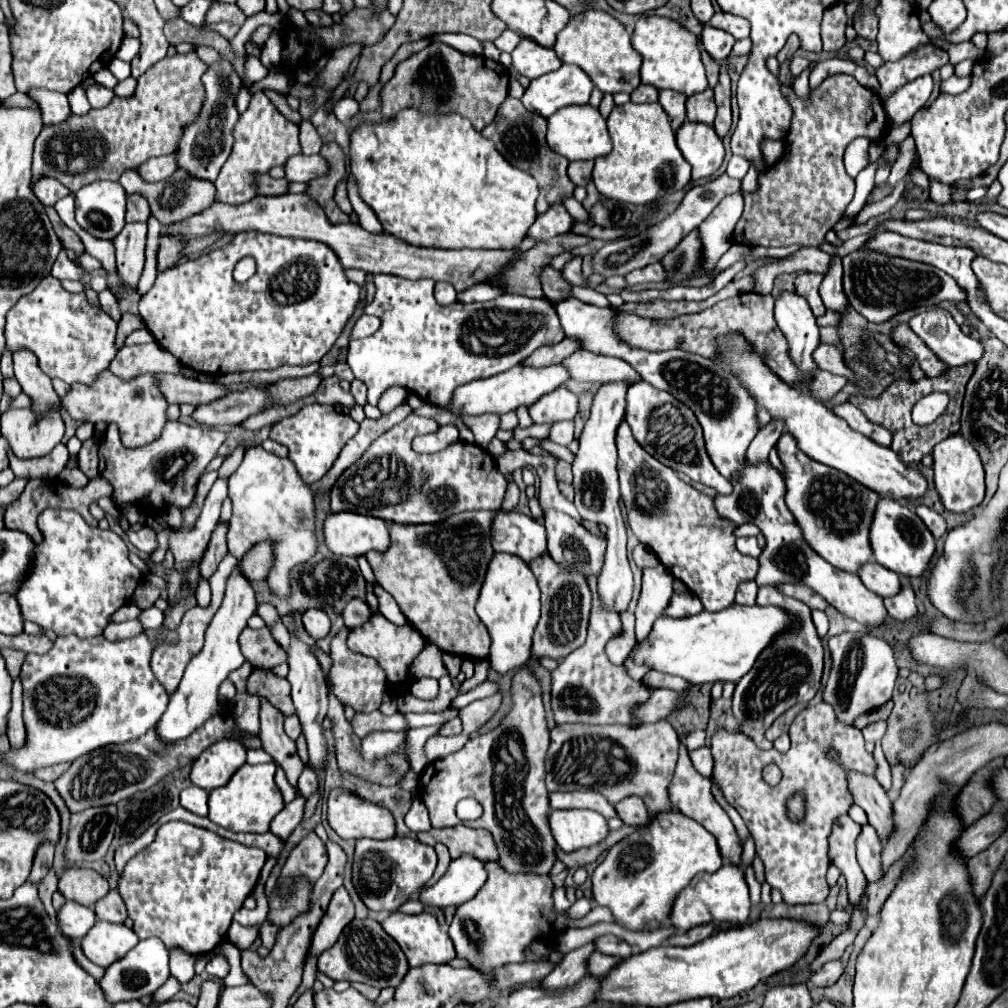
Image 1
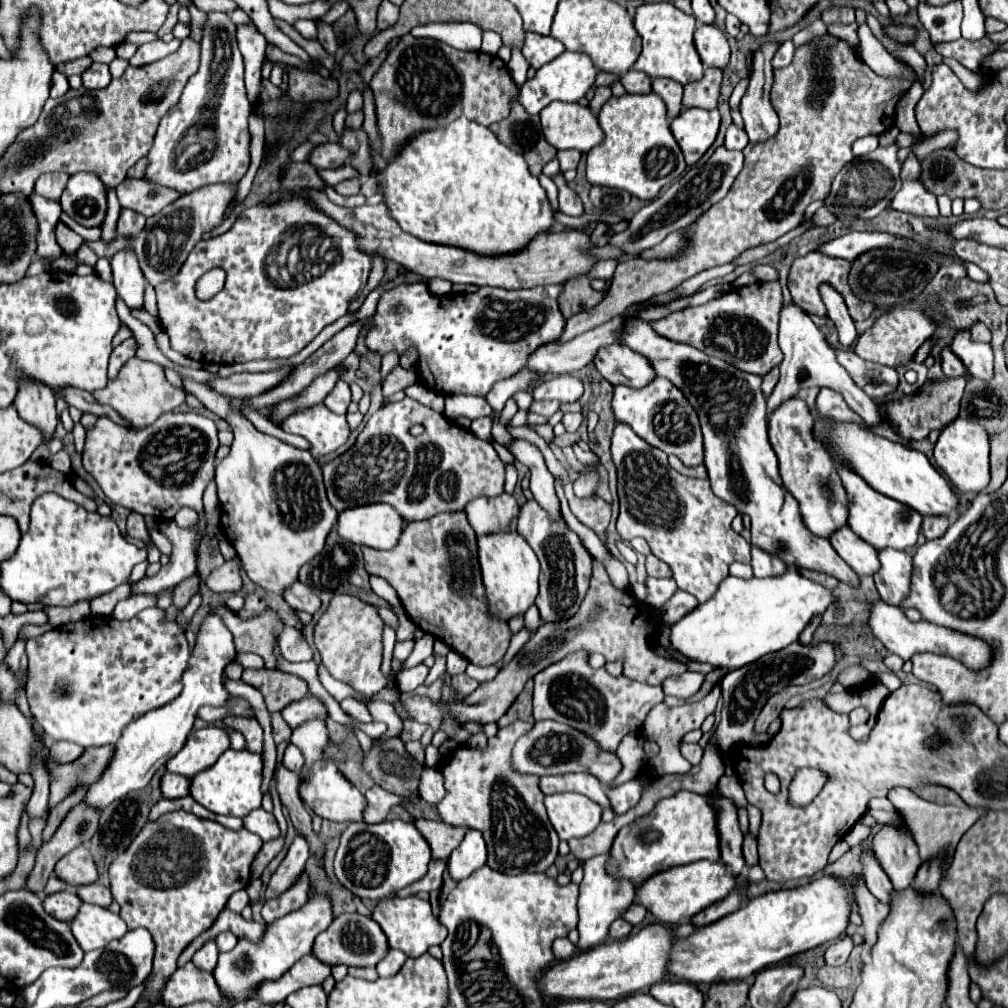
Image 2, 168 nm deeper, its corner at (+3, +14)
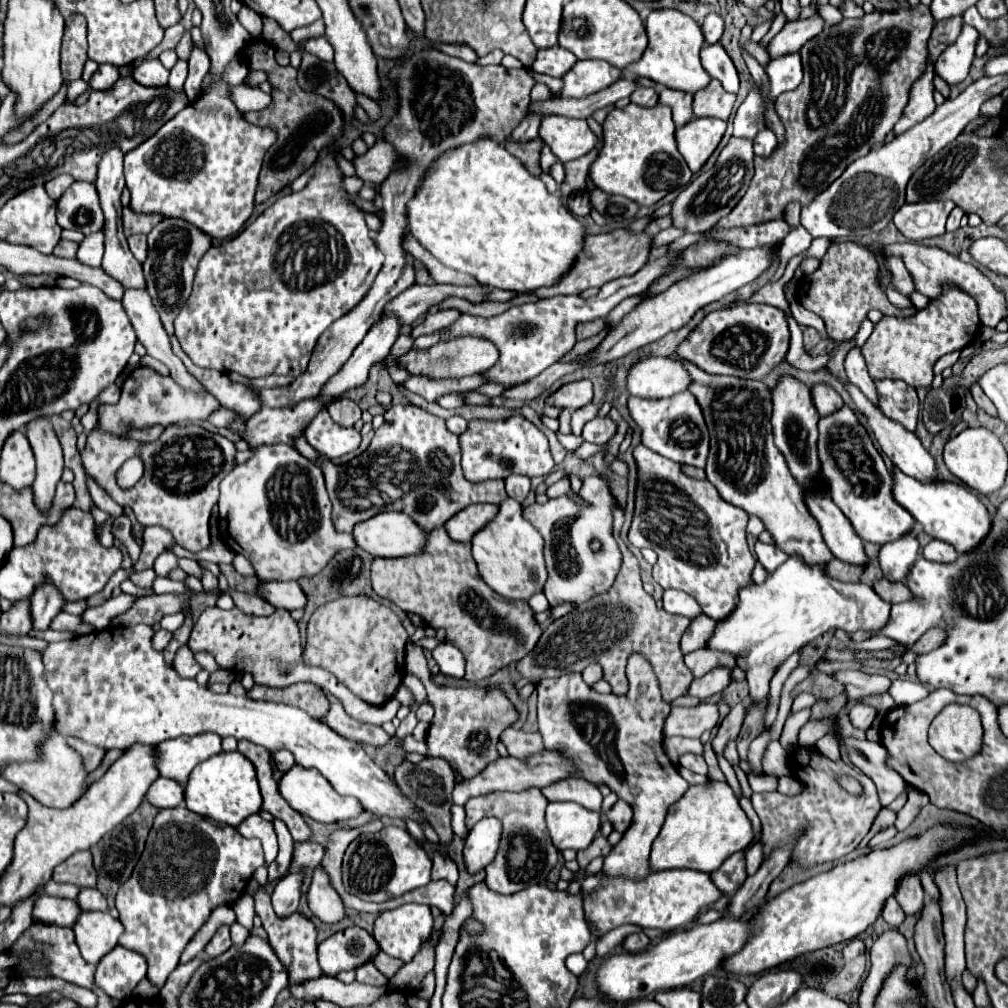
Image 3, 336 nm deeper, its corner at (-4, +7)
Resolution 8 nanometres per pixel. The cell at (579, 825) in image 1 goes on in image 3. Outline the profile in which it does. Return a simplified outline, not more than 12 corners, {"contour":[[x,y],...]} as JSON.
{"contour":[[554,802],[546,824],[558,850],[584,850],[600,814]]}

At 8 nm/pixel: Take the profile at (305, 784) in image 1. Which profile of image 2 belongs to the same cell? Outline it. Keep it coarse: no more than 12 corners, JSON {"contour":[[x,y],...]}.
{"contour":[[291,745],[285,749],[283,765],[293,773],[303,769],[301,751]]}

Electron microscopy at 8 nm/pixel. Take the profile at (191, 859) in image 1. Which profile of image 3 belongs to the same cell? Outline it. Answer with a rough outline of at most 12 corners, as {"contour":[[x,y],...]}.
{"contour":[[186,806],[160,810],[116,894],[162,988],[260,840]]}

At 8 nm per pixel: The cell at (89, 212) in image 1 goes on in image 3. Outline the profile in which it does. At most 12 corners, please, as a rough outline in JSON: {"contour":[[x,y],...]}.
{"contour":[[74,182],[56,202],[62,228],[104,228],[96,186]]}

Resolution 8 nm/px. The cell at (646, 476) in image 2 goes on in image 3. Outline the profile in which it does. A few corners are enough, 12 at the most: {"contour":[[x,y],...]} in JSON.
{"contour":[[636,446],[628,540],[714,622],[754,584],[748,514]]}

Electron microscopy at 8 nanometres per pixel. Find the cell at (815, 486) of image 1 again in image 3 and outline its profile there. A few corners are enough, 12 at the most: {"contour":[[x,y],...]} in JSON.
{"contour":[[782,376],[772,390],[774,442],[794,478],[820,474],[810,388]]}

